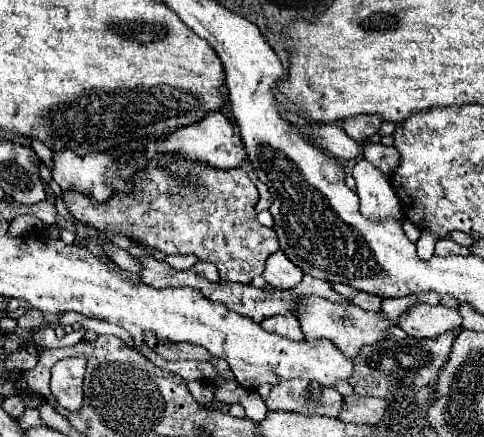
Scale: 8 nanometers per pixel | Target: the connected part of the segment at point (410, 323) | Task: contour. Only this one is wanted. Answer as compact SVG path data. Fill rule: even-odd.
M415 302L399 320L401 328L415 338L433 338L447 330L461 328L461 316L457 308L449 306L429 306Z

